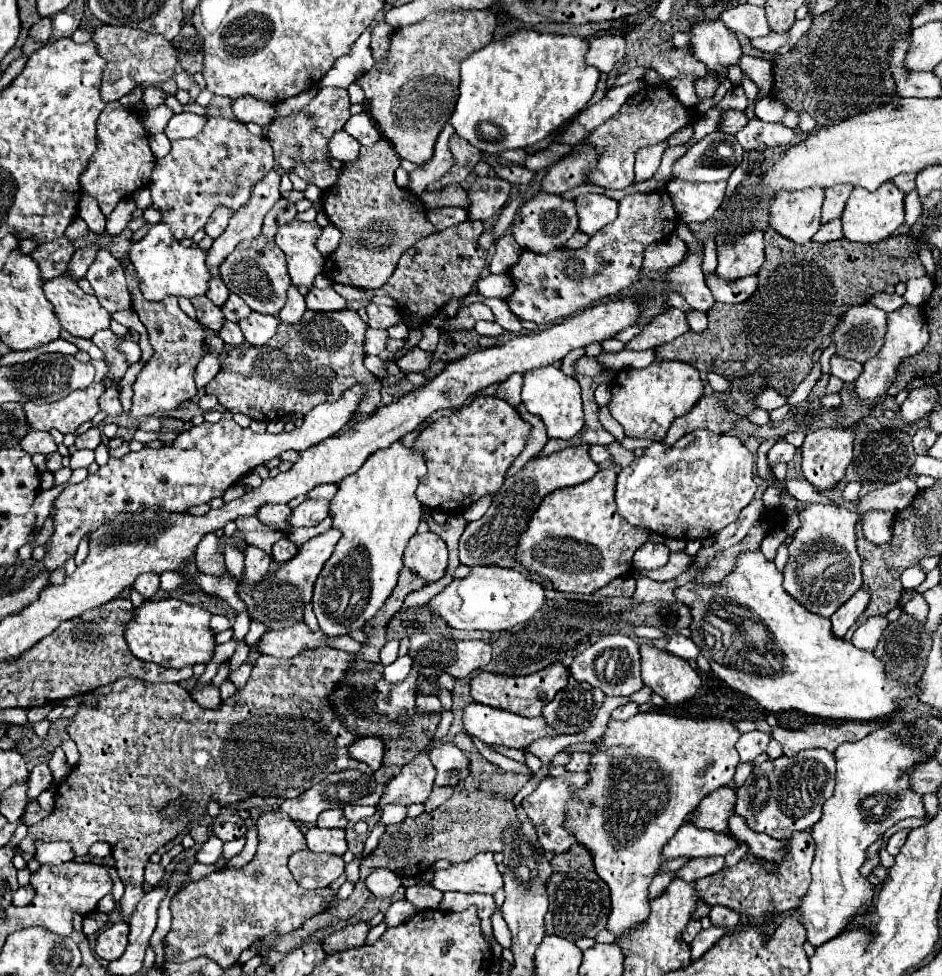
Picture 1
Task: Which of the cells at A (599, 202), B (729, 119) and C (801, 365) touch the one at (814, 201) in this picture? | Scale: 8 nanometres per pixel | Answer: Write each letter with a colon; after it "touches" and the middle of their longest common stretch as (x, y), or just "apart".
A: apart
B: apart
C: touches (786, 237)

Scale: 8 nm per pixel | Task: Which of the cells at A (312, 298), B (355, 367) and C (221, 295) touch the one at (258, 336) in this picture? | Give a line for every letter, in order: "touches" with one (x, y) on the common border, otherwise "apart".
A: apart
B: touches (268, 341)
C: apart

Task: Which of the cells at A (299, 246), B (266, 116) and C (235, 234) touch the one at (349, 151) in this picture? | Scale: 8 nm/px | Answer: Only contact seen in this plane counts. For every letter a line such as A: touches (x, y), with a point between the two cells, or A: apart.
A: apart
B: apart
C: apart

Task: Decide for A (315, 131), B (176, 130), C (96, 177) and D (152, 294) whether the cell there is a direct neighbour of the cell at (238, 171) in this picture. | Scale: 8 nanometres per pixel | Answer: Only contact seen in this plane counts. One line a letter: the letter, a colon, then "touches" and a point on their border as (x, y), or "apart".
A: touches (272, 150)
B: touches (193, 136)
C: touches (151, 172)
D: touches (171, 230)

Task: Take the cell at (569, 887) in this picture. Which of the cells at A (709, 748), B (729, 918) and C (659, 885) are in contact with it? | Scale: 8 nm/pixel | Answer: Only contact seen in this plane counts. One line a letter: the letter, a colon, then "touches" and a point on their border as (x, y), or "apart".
A: touches (609, 894)
B: apart
C: apart

